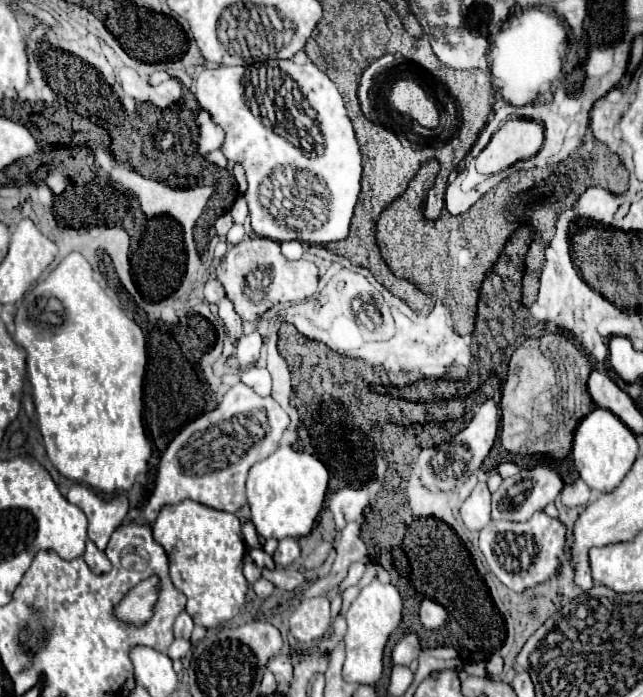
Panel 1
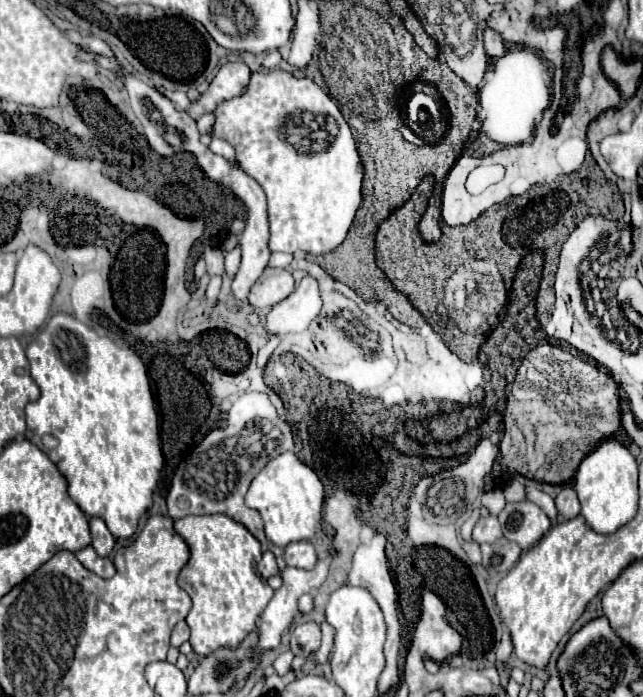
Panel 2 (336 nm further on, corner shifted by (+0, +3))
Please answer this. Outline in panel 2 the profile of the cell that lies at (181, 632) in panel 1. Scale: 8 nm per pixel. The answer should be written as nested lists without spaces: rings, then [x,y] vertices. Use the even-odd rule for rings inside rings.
[[[181,620],[175,628],[173,628],[173,632],[171,632],[171,646],[175,646],[175,648],[179,648],[183,642],[187,642],[189,640],[189,624],[185,622],[185,620]]]

